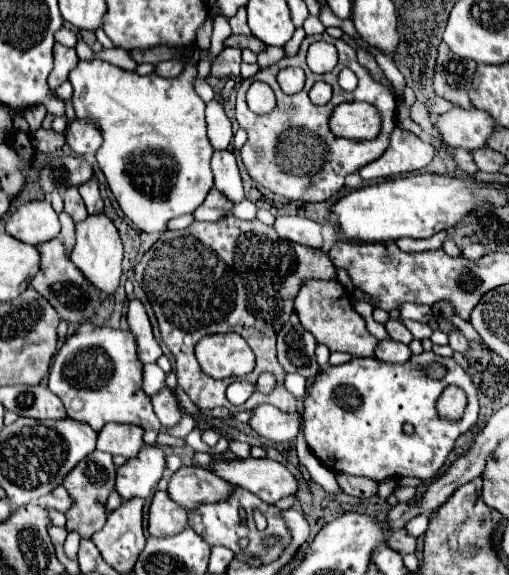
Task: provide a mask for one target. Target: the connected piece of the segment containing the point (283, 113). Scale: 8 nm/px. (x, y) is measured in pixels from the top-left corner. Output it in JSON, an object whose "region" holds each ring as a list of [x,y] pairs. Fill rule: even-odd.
{"region":[[[327,33],[305,37],[297,55],[285,57],[279,63],[261,69],[255,75],[253,81],[265,81],[265,83],[269,83],[273,87],[273,91],[277,95],[277,107],[271,113],[267,113],[267,115],[255,115],[255,113],[251,113],[249,107],[247,107],[247,103],[245,103],[245,91],[249,89],[251,79],[243,79],[241,87],[237,89],[237,123],[239,123],[239,127],[243,127],[247,131],[247,143],[241,147],[241,159],[243,159],[243,165],[249,171],[249,175],[251,175],[253,181],[257,181],[259,185],[267,187],[269,191],[273,191],[273,193],[277,193],[281,197],[295,199],[295,201],[305,201],[305,203],[325,201],[325,199],[333,197],[339,189],[343,189],[345,177],[349,173],[355,173],[361,167],[365,167],[367,163],[375,161],[379,155],[383,155],[383,151],[389,145],[389,135],[395,129],[397,101],[395,101],[395,97],[391,95],[391,91],[387,87],[383,87],[381,83],[375,83],[371,79],[371,75],[357,63],[355,49],[349,47],[341,39],[333,39]],[[319,39],[323,39],[327,43],[333,43],[337,47],[337,51],[339,51],[339,63],[335,65],[335,69],[331,73],[325,73],[325,75],[313,73],[307,67],[307,63],[305,63],[307,47],[313,41],[319,41]],[[285,67],[301,67],[305,71],[307,81],[305,81],[303,91],[299,91],[295,95],[285,95],[281,91],[281,87],[279,87],[279,83],[277,83],[275,77]],[[343,67],[349,67],[357,75],[357,79],[359,79],[357,89],[351,91],[351,93],[343,91],[339,87],[339,83],[337,83],[337,75],[339,75],[339,71]],[[315,81],[327,81],[327,83],[333,85],[333,99],[327,105],[315,106],[307,99],[307,93],[309,93],[309,89],[313,87]],[[345,101],[367,101],[367,103],[371,103],[371,105],[375,105],[379,109],[379,115],[381,115],[381,133],[379,133],[379,137],[375,137],[373,141],[349,141],[349,139],[335,137],[331,133],[331,129],[327,125],[329,117],[331,117],[333,109],[337,105],[345,103]],[[305,131],[315,133],[317,137],[321,137],[329,145],[329,153],[327,153],[325,159],[307,159],[307,135],[305,135]]]}

